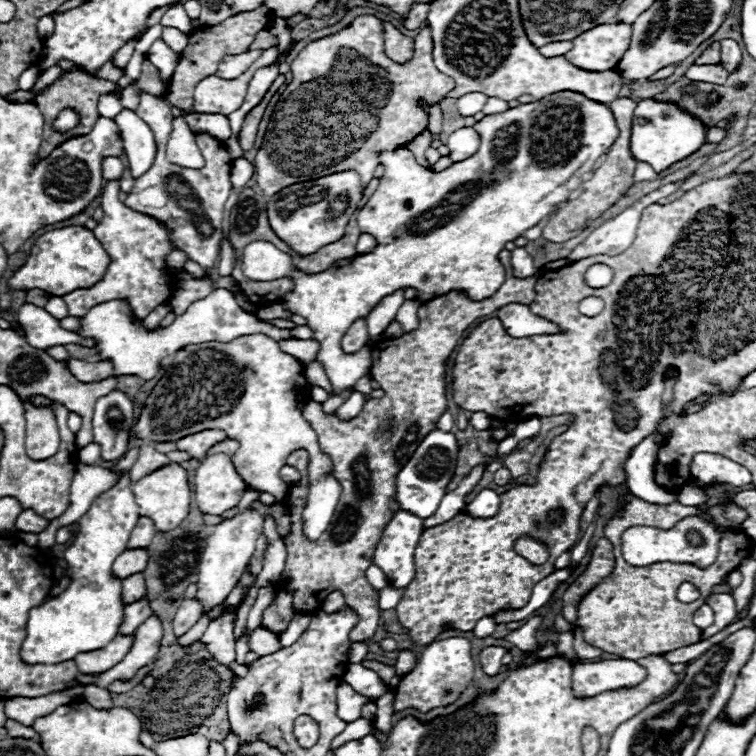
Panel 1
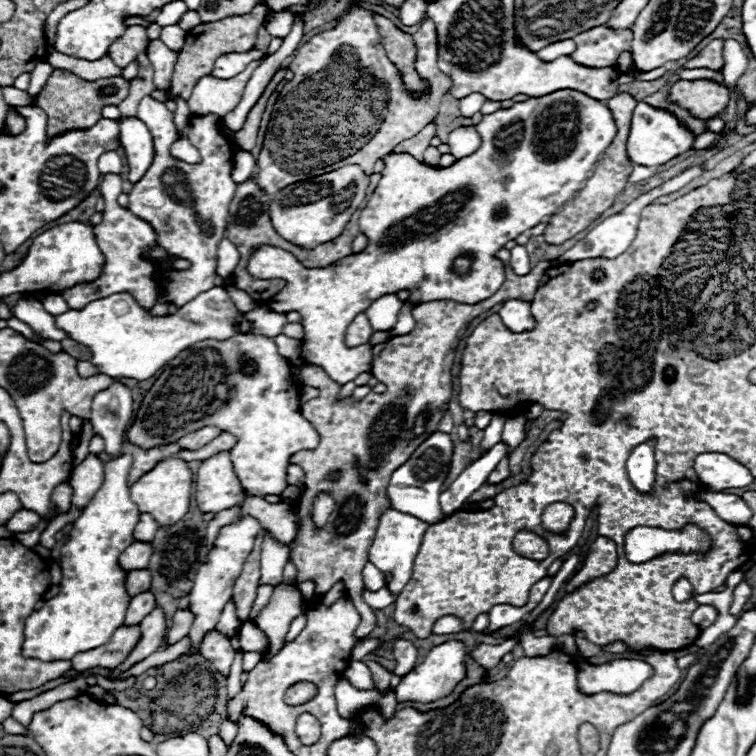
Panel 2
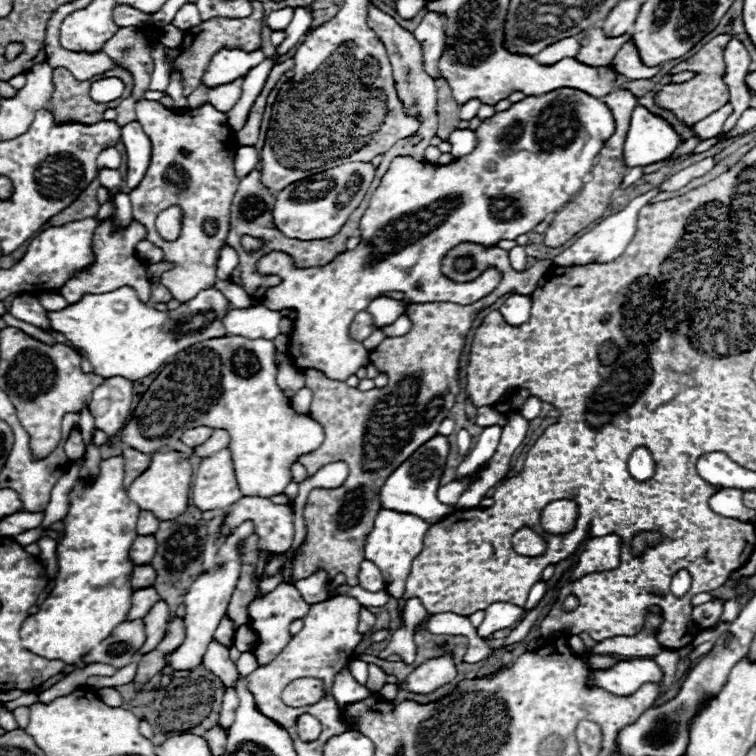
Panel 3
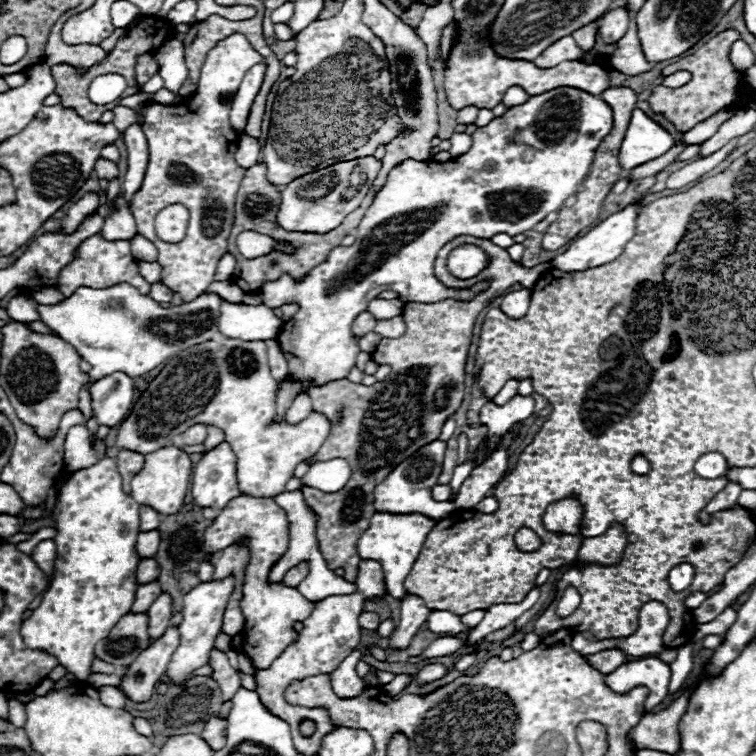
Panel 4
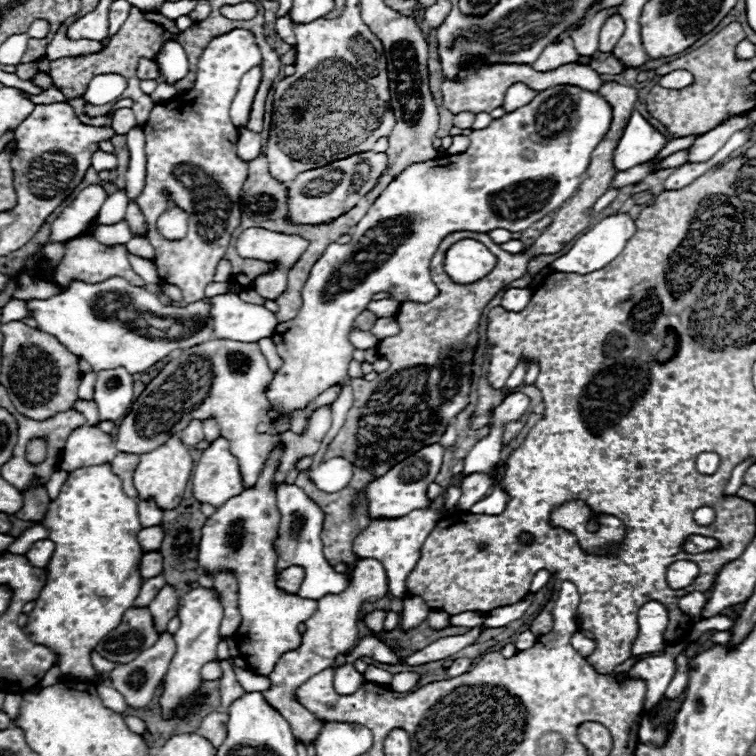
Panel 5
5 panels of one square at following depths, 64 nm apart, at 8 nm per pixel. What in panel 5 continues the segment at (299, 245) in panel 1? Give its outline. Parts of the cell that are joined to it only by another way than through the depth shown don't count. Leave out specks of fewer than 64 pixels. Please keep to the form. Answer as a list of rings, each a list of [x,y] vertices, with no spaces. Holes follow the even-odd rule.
[[[362,152],[354,154],[346,160],[336,160],[332,164],[326,164],[322,168],[314,168],[310,172],[298,174],[288,184],[288,218],[292,224],[324,224],[332,222],[338,216],[346,214],[350,208],[356,206],[356,202],[366,196],[382,170],[386,168],[386,154],[376,152]]]

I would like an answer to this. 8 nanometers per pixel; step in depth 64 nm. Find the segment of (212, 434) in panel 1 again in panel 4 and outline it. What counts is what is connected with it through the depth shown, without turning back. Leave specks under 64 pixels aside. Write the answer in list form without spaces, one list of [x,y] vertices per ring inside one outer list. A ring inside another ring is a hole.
[[[196,424],[196,426],[190,426],[184,434],[182,434],[182,440],[184,444],[192,446],[192,444],[202,444],[208,436],[208,428],[204,424]]]

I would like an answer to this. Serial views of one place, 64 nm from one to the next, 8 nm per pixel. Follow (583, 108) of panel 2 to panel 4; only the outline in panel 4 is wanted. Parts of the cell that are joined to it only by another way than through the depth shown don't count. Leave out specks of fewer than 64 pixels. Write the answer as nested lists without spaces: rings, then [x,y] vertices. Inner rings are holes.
[[[554,88],[550,92],[544,92],[544,94],[538,94],[538,96],[530,96],[524,104],[520,106],[512,106],[506,110],[506,114],[494,118],[490,124],[478,128],[474,134],[472,134],[472,148],[470,152],[458,156],[458,158],[452,158],[448,162],[416,162],[416,160],[404,160],[402,164],[394,166],[386,178],[386,184],[382,186],[382,190],[378,190],[378,196],[372,200],[370,208],[366,210],[366,216],[362,218],[360,226],[358,226],[358,234],[356,234],[356,244],[352,246],[340,246],[336,250],[330,252],[328,260],[318,264],[316,268],[312,268],[302,280],[295,282],[287,273],[282,274],[276,282],[266,282],[262,286],[262,292],[259,295],[262,299],[262,304],[270,308],[280,307],[286,303],[296,302],[300,306],[300,310],[296,312],[296,316],[292,320],[288,320],[282,328],[280,328],[280,334],[278,334],[278,344],[280,344],[280,350],[284,352],[286,360],[288,360],[288,370],[290,370],[290,376],[294,380],[300,380],[304,384],[304,390],[308,390],[308,382],[314,380],[316,384],[326,384],[330,380],[342,380],[350,374],[350,370],[356,366],[356,356],[360,352],[354,336],[352,336],[352,322],[354,318],[366,310],[368,302],[374,300],[380,292],[384,290],[394,290],[400,294],[400,300],[404,302],[434,302],[434,300],[444,300],[444,298],[454,298],[454,300],[470,300],[470,290],[456,290],[456,288],[446,288],[436,276],[434,276],[434,260],[438,256],[438,250],[448,244],[450,240],[458,238],[458,236],[476,236],[476,238],[492,238],[494,234],[508,234],[508,236],[516,236],[516,234],[524,234],[528,232],[530,228],[534,228],[540,220],[544,220],[546,214],[554,212],[554,210],[560,210],[562,204],[574,196],[578,192],[578,186],[584,182],[584,178],[588,176],[590,168],[592,168],[592,160],[594,160],[594,152],[598,148],[598,144],[604,140],[604,136],[608,136],[612,130],[612,108],[598,96],[590,96],[588,92],[578,92],[578,88]],[[522,144],[534,148],[534,150],[522,150]]]

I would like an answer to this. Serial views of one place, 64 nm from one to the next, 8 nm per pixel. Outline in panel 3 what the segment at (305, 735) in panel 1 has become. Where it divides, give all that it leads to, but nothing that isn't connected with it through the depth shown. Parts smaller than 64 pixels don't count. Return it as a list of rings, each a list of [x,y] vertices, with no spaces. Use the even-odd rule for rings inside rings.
[[[310,714],[300,716],[298,724],[296,724],[296,732],[298,732],[298,738],[302,742],[316,740],[320,736],[320,722],[314,716],[310,716]]]

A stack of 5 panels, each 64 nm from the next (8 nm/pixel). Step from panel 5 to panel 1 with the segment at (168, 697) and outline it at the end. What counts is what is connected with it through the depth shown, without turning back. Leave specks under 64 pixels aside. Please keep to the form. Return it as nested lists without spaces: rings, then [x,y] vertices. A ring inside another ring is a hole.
[[[248,508],[240,514],[236,514],[234,518],[228,518],[212,528],[212,532],[206,540],[206,550],[202,554],[202,562],[198,564],[198,584],[200,586],[198,586],[196,598],[204,604],[206,610],[224,602],[226,596],[232,592],[232,588],[240,580],[246,564],[250,562],[250,558],[256,550],[256,540],[264,532],[262,526],[264,526],[264,516],[260,512]]]

